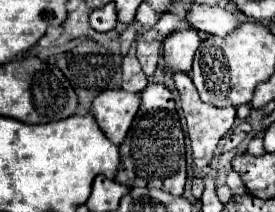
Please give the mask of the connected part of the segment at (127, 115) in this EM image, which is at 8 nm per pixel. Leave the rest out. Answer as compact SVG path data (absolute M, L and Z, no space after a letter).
M122 88L104 90L92 102L92 114L96 122L114 144L120 144L126 138L126 132L138 108L140 108L140 94L126 92Z

